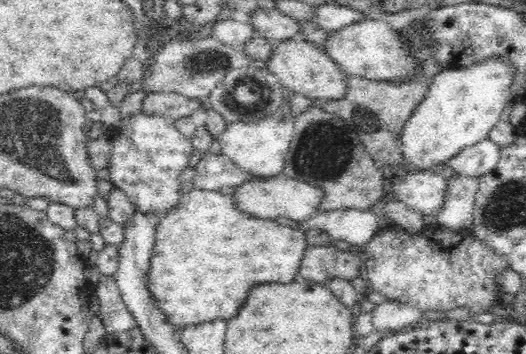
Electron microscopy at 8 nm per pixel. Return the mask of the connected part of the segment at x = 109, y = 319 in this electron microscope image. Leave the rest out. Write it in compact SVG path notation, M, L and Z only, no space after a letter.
M101 276L99 281L93 294L99 302L101 309L99 316L106 328L106 337L110 335L116 337L120 333L135 329L137 322L122 300L115 277Z

